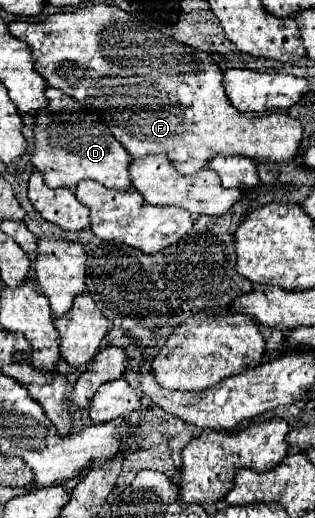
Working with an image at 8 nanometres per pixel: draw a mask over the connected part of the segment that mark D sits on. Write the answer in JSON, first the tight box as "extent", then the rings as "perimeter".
{"extent":[31,87,133,191],"perimeter":[[[49,87],[45,91],[49,97],[49,107],[41,109],[35,115],[35,151],[31,155],[33,165],[43,173],[47,187],[69,187],[75,189],[79,181],[93,179],[109,189],[127,191],[131,189],[129,163],[133,157],[129,151],[113,137],[113,133],[99,121],[93,121],[85,115],[85,109],[79,103],[61,93],[59,89]]]}

